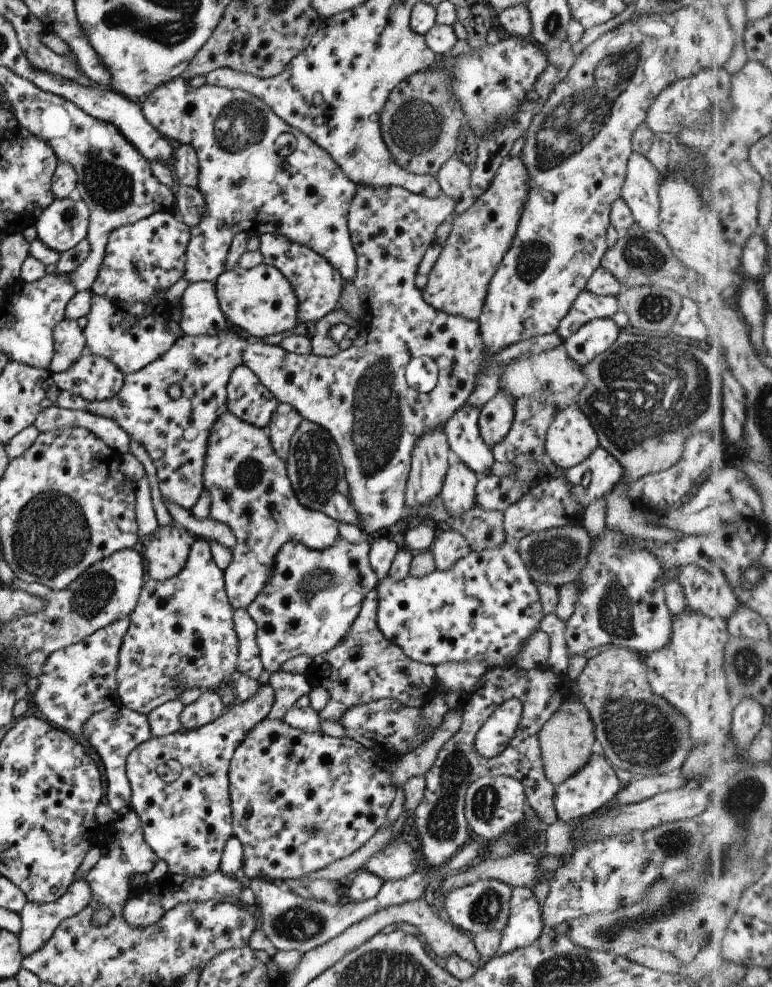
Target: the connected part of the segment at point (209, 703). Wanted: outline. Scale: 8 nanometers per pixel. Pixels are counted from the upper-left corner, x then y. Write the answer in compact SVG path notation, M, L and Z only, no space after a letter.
M204 691L196 702L182 709L180 720L183 730L202 728L205 724L216 720L224 710L225 704L220 695L214 691Z

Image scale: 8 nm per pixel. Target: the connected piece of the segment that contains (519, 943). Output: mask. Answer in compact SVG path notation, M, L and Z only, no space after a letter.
M511 888L509 908L508 924L501 935L498 956L532 944L545 931L541 906L531 888Z

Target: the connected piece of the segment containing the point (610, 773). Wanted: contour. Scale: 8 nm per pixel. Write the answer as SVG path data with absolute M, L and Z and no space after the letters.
M592 753L589 761L581 766L580 770L577 770L571 777L555 786L553 801L558 820L562 822L574 820L572 825L578 824L577 821L580 818L586 818L590 814L600 812L602 808L606 808L610 804L610 800L617 796L621 787L622 782L617 777L617 772L611 762L605 755Z

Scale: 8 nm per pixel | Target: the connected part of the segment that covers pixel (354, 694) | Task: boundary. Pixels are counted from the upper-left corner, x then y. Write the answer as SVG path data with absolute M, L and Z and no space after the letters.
M372 589L364 598L360 612L352 621L345 638L328 652L315 656L312 666L306 672L306 678L313 688L322 687L329 692L328 704L321 710L320 718L339 722L339 718L352 706L374 699L391 698L411 707L424 707L436 696L440 686L436 684L435 666L408 658L401 646L390 642L379 629L377 610L377 592Z

